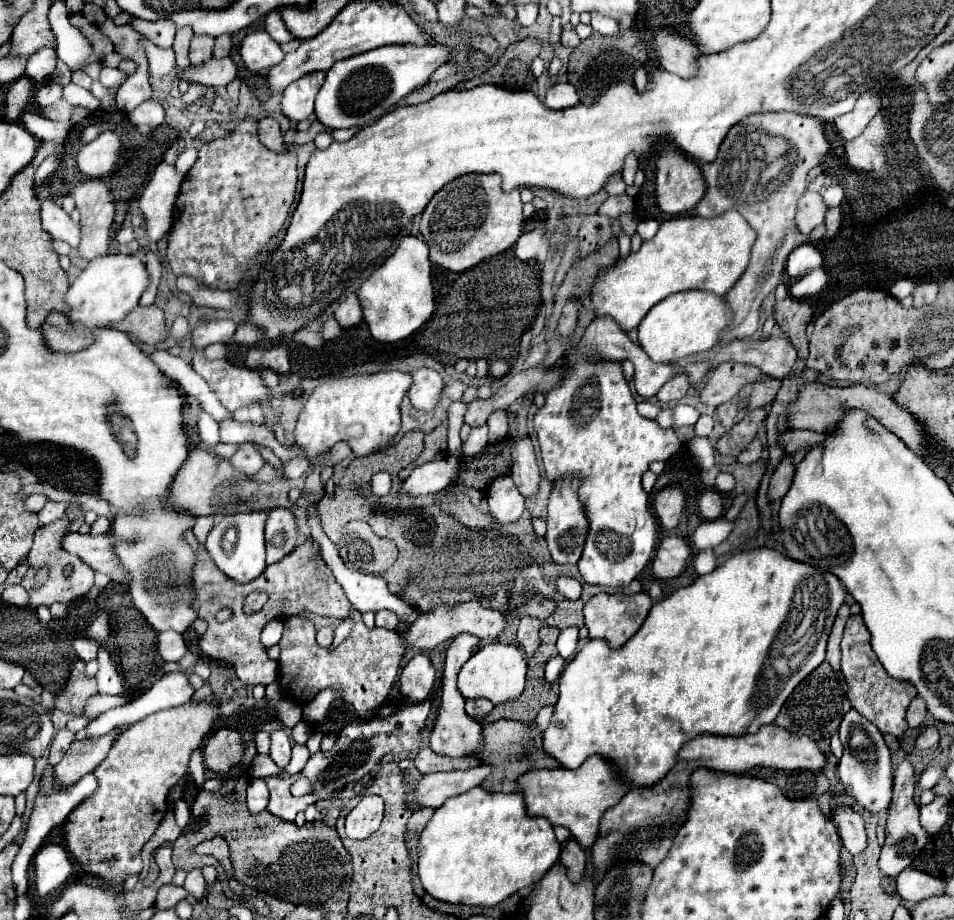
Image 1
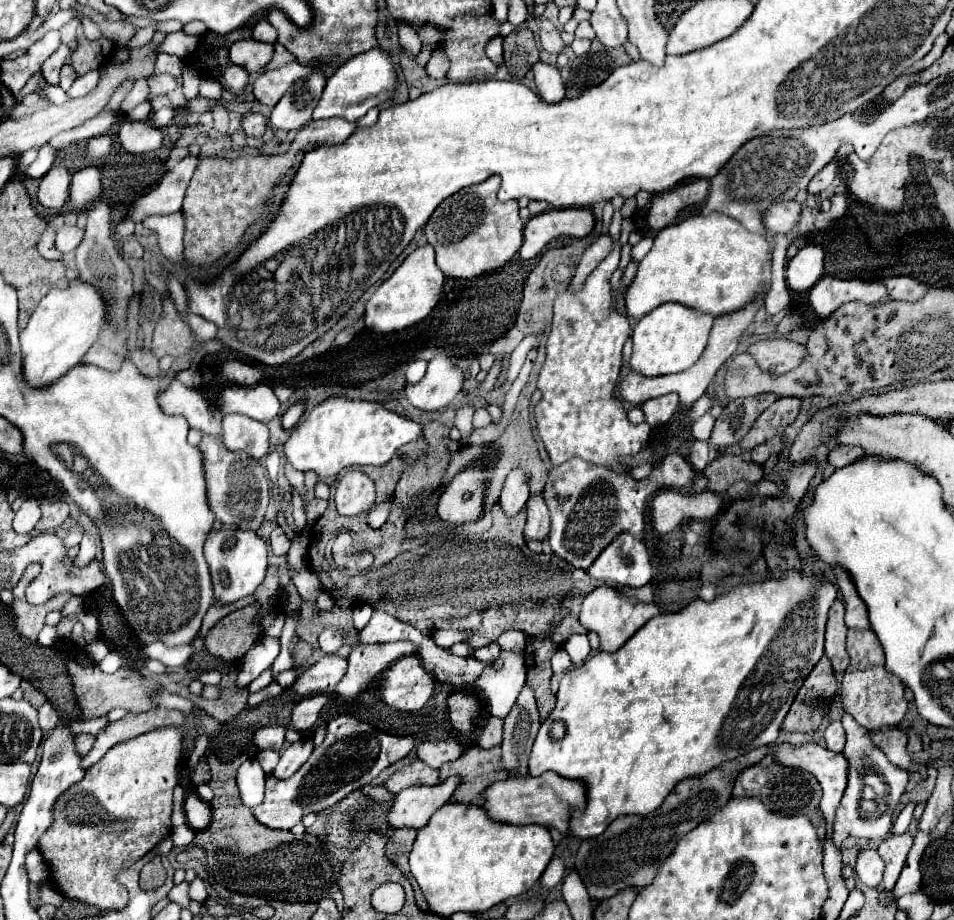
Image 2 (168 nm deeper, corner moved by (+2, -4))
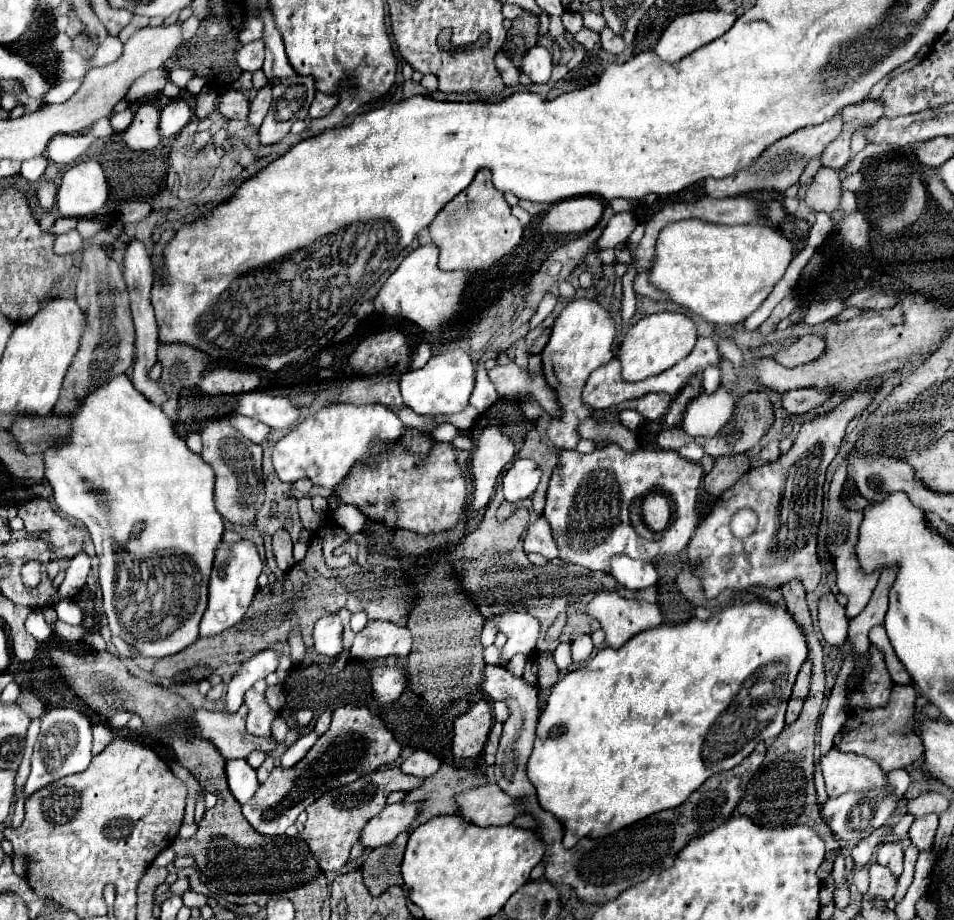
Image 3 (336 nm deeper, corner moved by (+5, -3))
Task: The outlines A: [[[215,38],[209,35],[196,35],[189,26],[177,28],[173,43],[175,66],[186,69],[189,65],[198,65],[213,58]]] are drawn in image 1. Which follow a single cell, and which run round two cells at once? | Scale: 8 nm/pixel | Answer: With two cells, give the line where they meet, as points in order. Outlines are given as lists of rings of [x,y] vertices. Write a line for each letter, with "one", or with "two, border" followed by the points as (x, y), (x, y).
A: two, border (195, 34), (191, 37), (188, 48), (188, 58), (191, 64)

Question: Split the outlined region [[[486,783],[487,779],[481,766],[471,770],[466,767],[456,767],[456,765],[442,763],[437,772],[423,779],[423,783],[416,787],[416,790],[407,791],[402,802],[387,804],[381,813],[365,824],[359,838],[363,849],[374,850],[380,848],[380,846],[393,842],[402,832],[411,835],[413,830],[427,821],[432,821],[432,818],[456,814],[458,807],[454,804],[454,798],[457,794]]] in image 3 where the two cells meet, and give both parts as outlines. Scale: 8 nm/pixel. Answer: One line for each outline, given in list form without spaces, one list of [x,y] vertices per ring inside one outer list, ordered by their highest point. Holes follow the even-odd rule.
[[[442,763],[437,772],[428,778],[423,779],[423,783],[416,787],[416,790],[407,791],[405,798],[402,802],[405,805],[418,805],[418,813],[414,821],[410,823],[406,833],[412,834],[421,824],[432,821],[435,817],[446,817],[448,815],[456,814],[458,807],[454,804],[454,798],[460,792],[466,792],[476,786],[484,785],[487,783],[486,776],[481,766],[475,769],[467,769],[466,767],[456,767],[456,765],[449,765]]]
[[[403,802],[387,804],[381,813],[371,818],[361,830],[360,843],[365,850],[374,850],[389,844],[406,832],[418,813],[418,805]]]

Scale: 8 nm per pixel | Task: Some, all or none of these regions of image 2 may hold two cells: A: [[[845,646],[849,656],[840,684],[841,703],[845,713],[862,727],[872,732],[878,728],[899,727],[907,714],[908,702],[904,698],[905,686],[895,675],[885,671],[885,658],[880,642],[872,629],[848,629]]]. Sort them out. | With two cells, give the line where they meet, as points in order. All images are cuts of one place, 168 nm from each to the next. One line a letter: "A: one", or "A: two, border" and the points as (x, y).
A: one

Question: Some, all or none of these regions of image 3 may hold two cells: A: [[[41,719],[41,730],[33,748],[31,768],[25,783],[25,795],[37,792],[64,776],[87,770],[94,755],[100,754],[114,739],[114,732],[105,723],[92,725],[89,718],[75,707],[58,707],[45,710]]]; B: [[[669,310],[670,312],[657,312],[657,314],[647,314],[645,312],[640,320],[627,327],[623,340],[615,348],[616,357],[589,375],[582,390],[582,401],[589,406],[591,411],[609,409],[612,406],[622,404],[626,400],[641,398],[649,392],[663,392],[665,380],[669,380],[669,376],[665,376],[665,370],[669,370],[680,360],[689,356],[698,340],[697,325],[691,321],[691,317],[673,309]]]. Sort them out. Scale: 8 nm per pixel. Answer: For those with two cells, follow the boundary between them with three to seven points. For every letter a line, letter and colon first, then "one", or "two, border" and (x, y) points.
A: two, border (92, 725), (91, 751), (94, 754)
B: two, border (616, 356), (620, 365), (620, 375), (627, 381), (635, 382), (661, 371), (664, 372)

